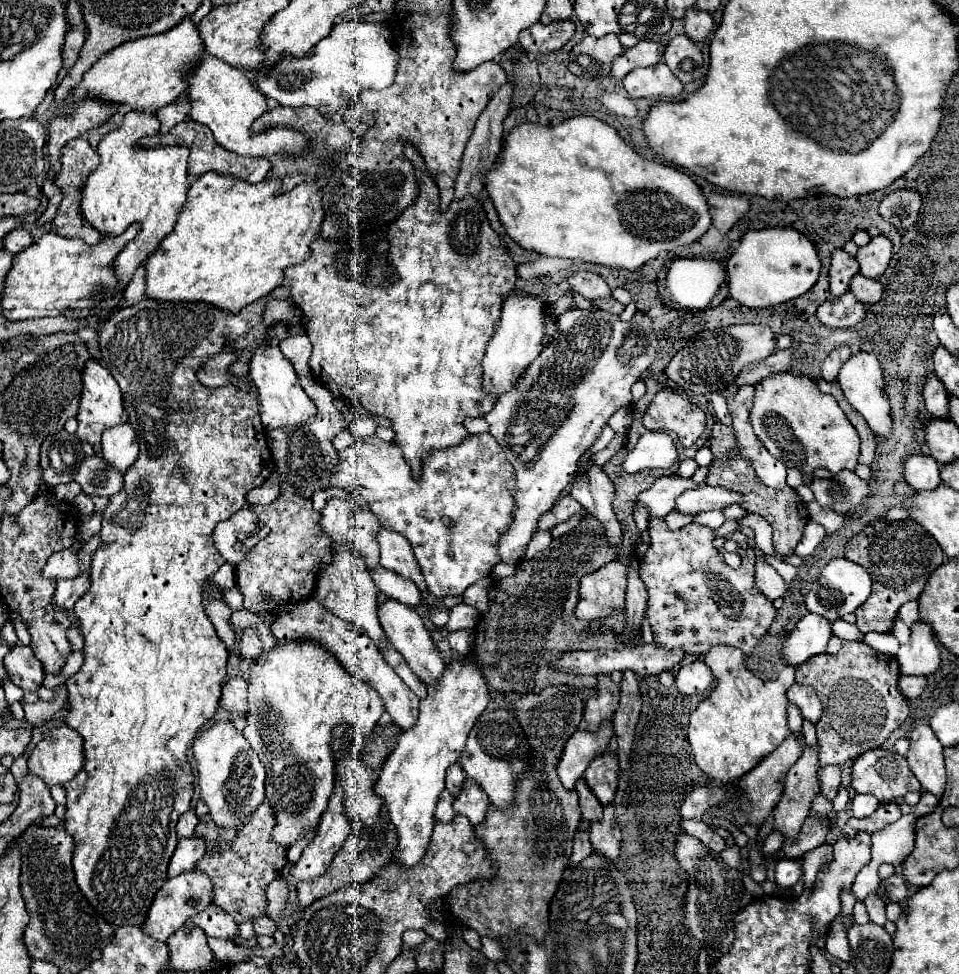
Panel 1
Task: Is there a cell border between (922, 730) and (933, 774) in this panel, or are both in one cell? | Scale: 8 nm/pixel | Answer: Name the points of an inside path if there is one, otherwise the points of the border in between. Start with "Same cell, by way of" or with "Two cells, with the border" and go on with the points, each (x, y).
Same cell, by way of (925, 754)

